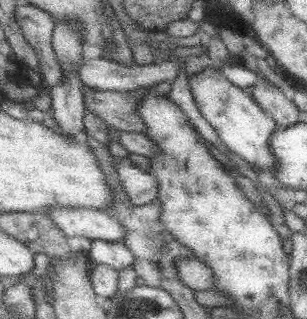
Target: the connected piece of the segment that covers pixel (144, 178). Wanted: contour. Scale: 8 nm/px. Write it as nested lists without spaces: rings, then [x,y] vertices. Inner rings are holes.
[[[118,150],[113,151],[113,153],[123,187],[129,194],[131,201],[138,207],[158,199],[159,182],[157,176],[148,170],[138,168],[126,156],[126,153]]]

